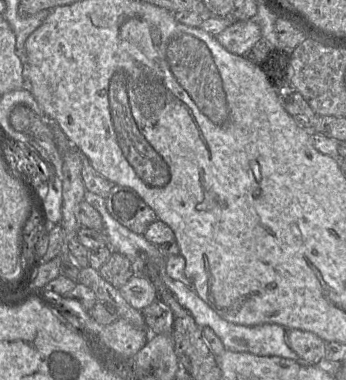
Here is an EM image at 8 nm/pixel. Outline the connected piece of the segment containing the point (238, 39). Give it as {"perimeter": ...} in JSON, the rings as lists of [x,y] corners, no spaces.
{"perimeter":[[[231,20],[231,24],[216,36],[230,53],[245,56],[262,38],[260,27],[253,20]]]}

